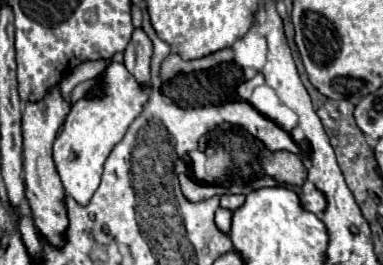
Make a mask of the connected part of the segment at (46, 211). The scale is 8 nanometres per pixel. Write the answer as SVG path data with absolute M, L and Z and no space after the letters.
M58 86L50 88L44 100L36 104L30 102L24 104L24 112L22 112L26 198L30 202L38 232L44 236L48 244L54 244L54 248L62 248L62 236L66 236L66 228L68 228L68 212L66 212L66 192L62 188L56 166L52 162L52 144L68 112L70 112L70 104L60 96Z

